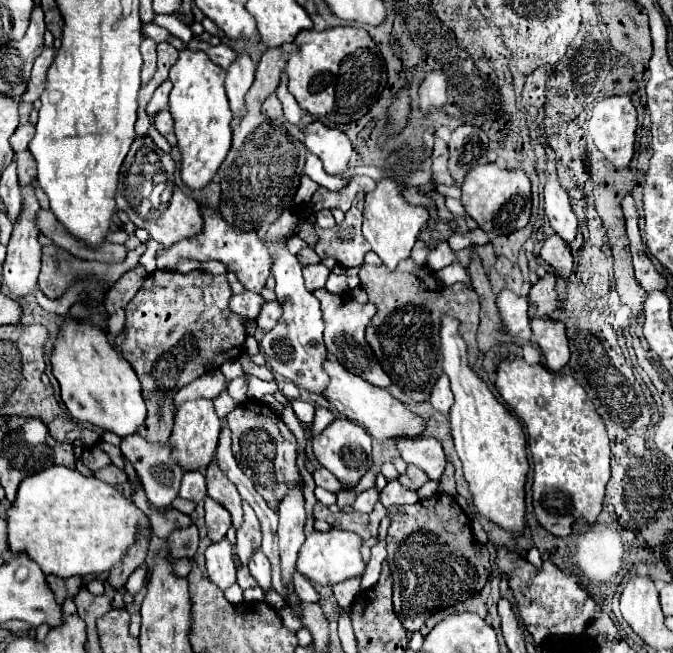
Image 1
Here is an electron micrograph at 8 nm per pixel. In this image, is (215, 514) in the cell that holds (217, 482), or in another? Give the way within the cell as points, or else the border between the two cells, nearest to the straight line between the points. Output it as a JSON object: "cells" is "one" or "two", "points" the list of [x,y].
{"cells":"two","points":[[207,497],[212,498],[212,500],[215,500],[216,502],[219,502],[226,510],[228,510],[228,512],[231,514],[231,521],[233,527]]}

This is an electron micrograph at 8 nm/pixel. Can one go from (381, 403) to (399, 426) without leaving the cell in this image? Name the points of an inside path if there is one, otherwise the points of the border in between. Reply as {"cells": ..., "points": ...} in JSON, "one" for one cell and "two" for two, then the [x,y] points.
{"cells":"one","points":[[388,415]]}

